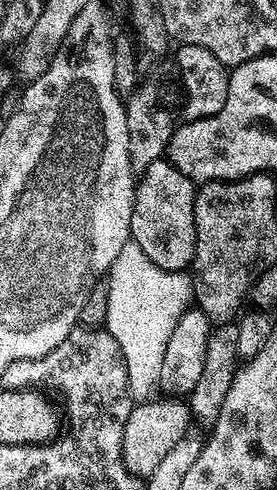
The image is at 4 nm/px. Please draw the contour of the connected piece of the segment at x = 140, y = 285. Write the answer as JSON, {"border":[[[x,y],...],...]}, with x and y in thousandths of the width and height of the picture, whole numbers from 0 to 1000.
{"border":[[[469,496],[426,512],[383,567],[394,578],[383,669],[426,700],[448,727],[462,778],[552,778],[574,788],[570,757],[585,757],[585,724],[599,692],[628,678],[628,659],[697,620],[697,567],[664,553],[599,553],[527,522],[527,512]]]}

